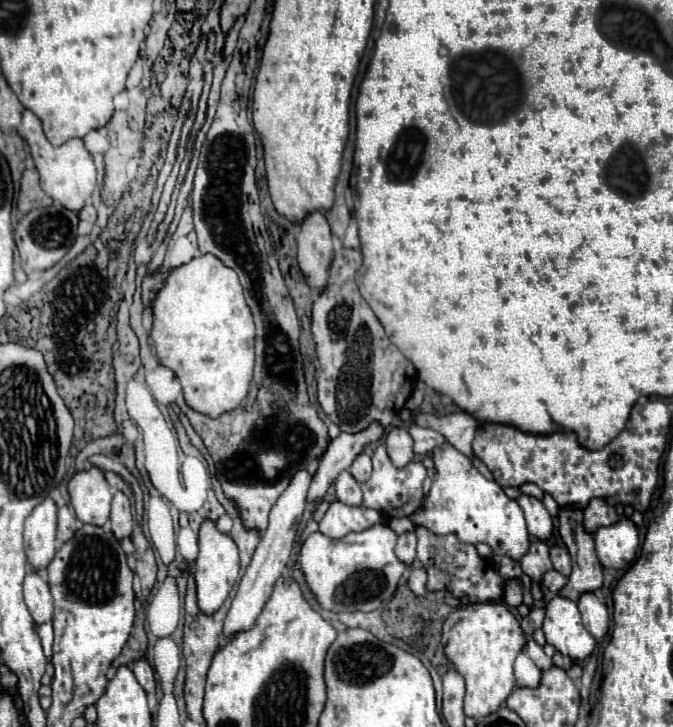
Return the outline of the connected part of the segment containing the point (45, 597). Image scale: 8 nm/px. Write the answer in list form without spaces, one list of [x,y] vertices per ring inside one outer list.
[[[29,571],[23,581],[23,597],[25,605],[31,611],[37,625],[51,621],[53,617],[53,597],[49,591],[49,583],[45,575],[39,571]]]

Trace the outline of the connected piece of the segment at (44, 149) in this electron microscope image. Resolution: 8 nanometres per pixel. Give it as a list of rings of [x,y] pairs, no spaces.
[[[25,109],[23,111],[23,121],[21,125],[17,127],[17,133],[23,137],[23,141],[29,145],[31,149],[31,157],[35,161],[35,167],[39,171],[39,177],[41,177],[41,187],[43,191],[53,199],[53,201],[59,201],[65,209],[71,209],[71,211],[79,211],[91,197],[93,189],[95,189],[95,177],[97,177],[97,171],[95,171],[95,163],[93,163],[93,157],[91,153],[87,151],[83,139],[69,139],[67,143],[63,143],[61,147],[55,147],[49,143],[49,139],[45,137],[43,133],[43,125],[41,125],[41,119]]]

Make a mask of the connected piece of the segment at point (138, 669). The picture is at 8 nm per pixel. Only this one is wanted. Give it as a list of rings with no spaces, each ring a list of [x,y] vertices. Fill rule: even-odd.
[[[145,657],[133,661],[133,673],[135,673],[137,681],[141,683],[141,687],[143,687],[147,693],[149,693],[149,691],[155,691],[155,673],[153,673],[153,667],[149,665],[149,661],[147,661]]]

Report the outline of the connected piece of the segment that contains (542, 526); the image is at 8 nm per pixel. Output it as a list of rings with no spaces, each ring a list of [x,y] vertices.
[[[525,493],[517,497],[517,503],[521,505],[521,509],[525,513],[529,533],[541,541],[549,539],[551,531],[553,531],[553,521],[551,521],[551,515],[547,513],[547,509],[543,507],[543,503]]]

